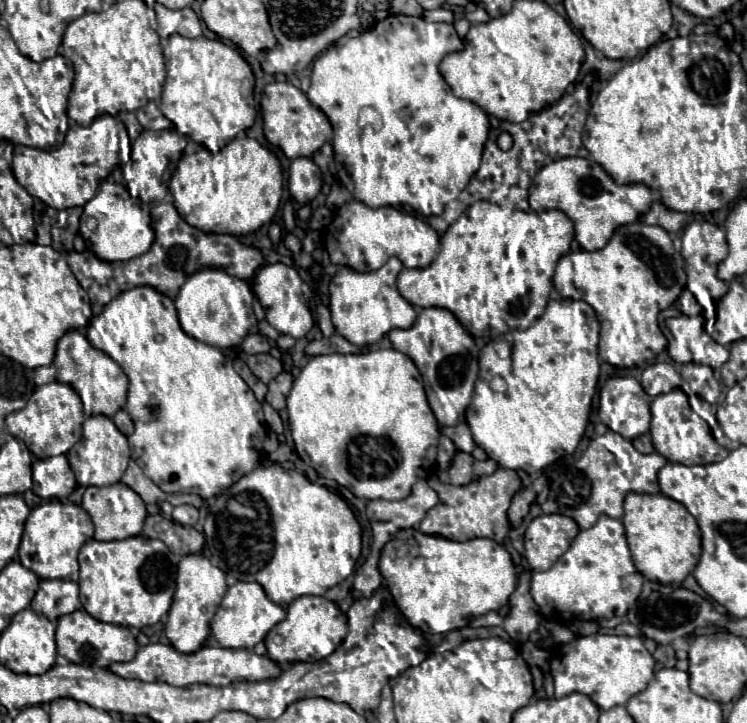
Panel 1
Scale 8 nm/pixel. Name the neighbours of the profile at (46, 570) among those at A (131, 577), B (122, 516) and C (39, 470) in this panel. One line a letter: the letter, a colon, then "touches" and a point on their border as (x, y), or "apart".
A: touches (78, 555)
B: touches (90, 519)
C: touches (54, 498)

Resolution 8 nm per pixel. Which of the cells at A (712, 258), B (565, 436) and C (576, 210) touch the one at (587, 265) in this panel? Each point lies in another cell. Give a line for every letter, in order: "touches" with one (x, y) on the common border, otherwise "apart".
A: touches (685, 277)
B: touches (596, 318)
C: touches (609, 238)

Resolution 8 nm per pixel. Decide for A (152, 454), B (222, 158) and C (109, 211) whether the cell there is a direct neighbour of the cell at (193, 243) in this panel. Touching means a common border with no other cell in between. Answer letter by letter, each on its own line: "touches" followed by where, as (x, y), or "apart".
A: touches (137, 286)
B: touches (197, 228)
C: touches (131, 258)

